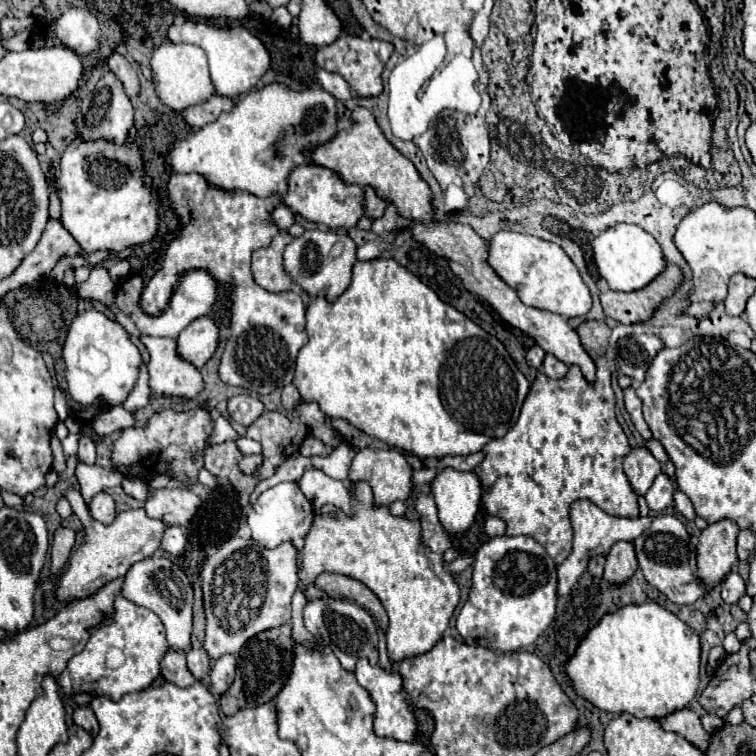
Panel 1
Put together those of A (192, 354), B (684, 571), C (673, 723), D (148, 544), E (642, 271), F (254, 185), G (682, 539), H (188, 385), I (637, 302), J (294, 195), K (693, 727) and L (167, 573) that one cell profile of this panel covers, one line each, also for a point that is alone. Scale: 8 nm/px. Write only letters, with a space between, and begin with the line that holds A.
A
B G
C K
D
E
F
H
I
J
L

